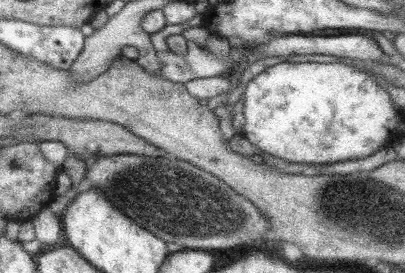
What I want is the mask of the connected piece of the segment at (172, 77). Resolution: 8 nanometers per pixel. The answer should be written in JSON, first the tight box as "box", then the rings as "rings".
{"box":[150,31,232,83],"rings":[[[162,31],[150,35],[150,38],[163,65],[161,75],[168,81],[184,83],[191,79],[225,75],[232,71],[232,59],[218,60],[214,54],[207,49],[202,50],[191,40],[187,41],[187,54],[178,56],[169,50]]]}

